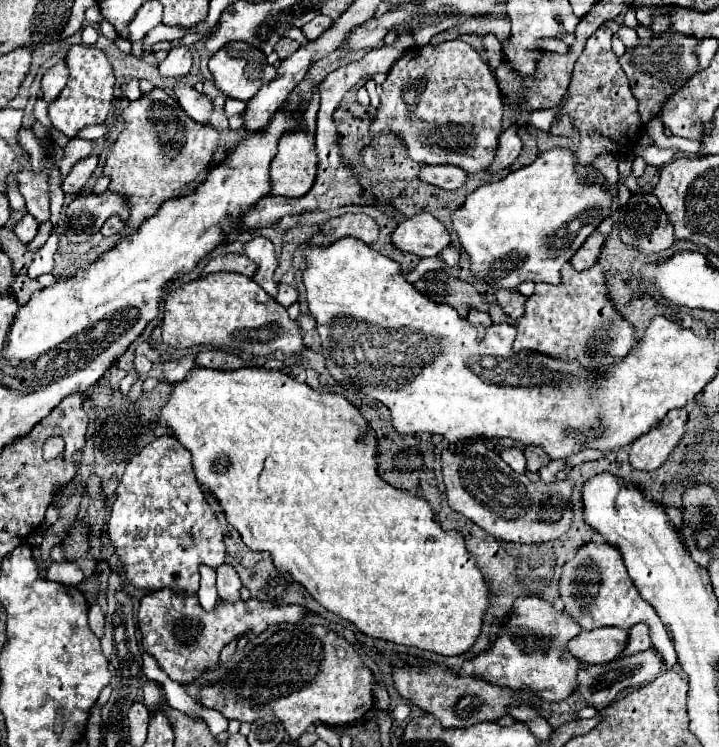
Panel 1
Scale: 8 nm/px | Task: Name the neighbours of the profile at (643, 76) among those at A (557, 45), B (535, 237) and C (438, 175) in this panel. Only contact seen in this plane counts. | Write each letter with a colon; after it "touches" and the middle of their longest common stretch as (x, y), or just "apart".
A: apart
B: apart
C: apart

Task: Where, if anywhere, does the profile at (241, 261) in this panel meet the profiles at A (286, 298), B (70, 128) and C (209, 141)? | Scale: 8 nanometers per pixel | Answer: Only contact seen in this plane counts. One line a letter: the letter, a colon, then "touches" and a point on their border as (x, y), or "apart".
A: apart
B: apart
C: apart

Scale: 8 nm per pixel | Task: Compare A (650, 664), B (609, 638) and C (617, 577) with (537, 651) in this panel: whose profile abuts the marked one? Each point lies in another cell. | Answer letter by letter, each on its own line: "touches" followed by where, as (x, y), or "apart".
A: touches (575, 678)
B: touches (571, 653)
C: touches (573, 619)

